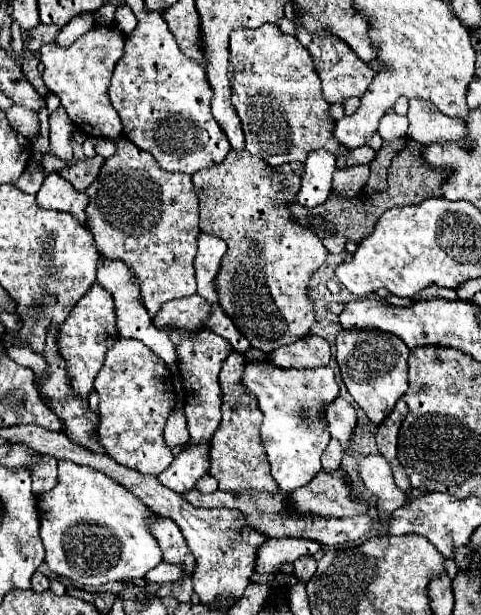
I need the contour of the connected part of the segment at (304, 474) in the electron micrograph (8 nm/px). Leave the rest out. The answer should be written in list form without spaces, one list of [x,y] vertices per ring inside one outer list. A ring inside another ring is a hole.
[[[265,360],[245,366],[243,384],[257,396],[259,408],[265,414],[261,426],[261,438],[271,464],[271,476],[275,478],[275,482],[283,492],[291,492],[295,488],[305,486],[321,470],[321,454],[329,442],[329,432],[321,408],[311,406],[313,392],[305,392],[305,388],[303,392],[299,392],[299,388],[295,388],[293,384],[323,384],[321,386],[325,392],[323,400],[327,400],[327,392],[333,398],[333,384],[337,384],[333,370],[329,366],[315,370],[283,369],[271,366]]]

